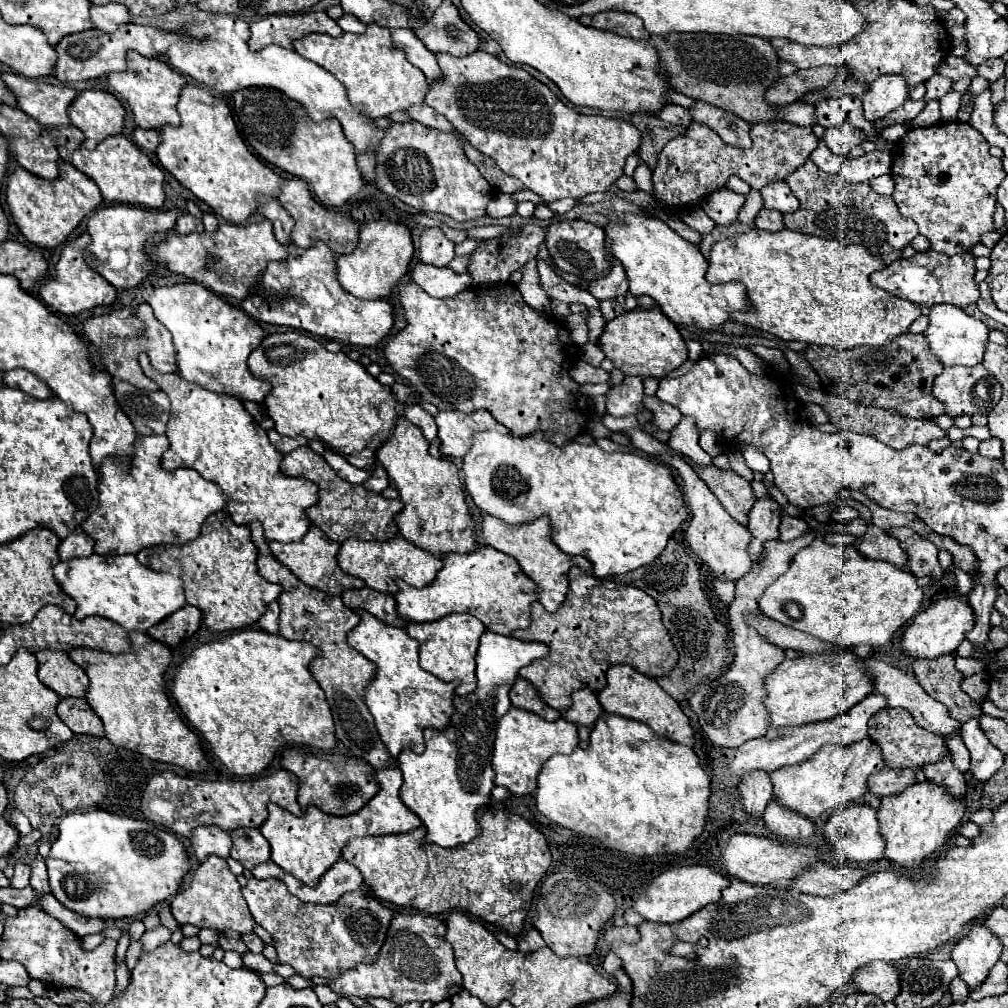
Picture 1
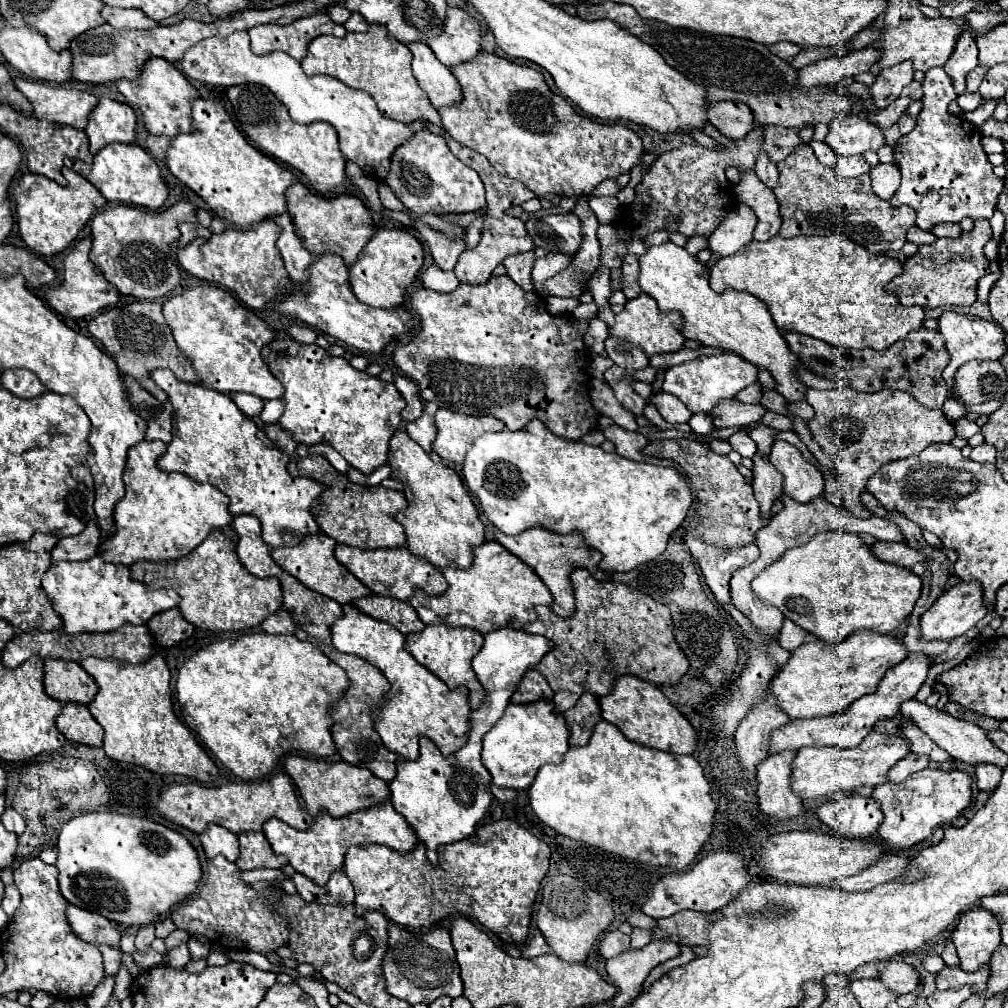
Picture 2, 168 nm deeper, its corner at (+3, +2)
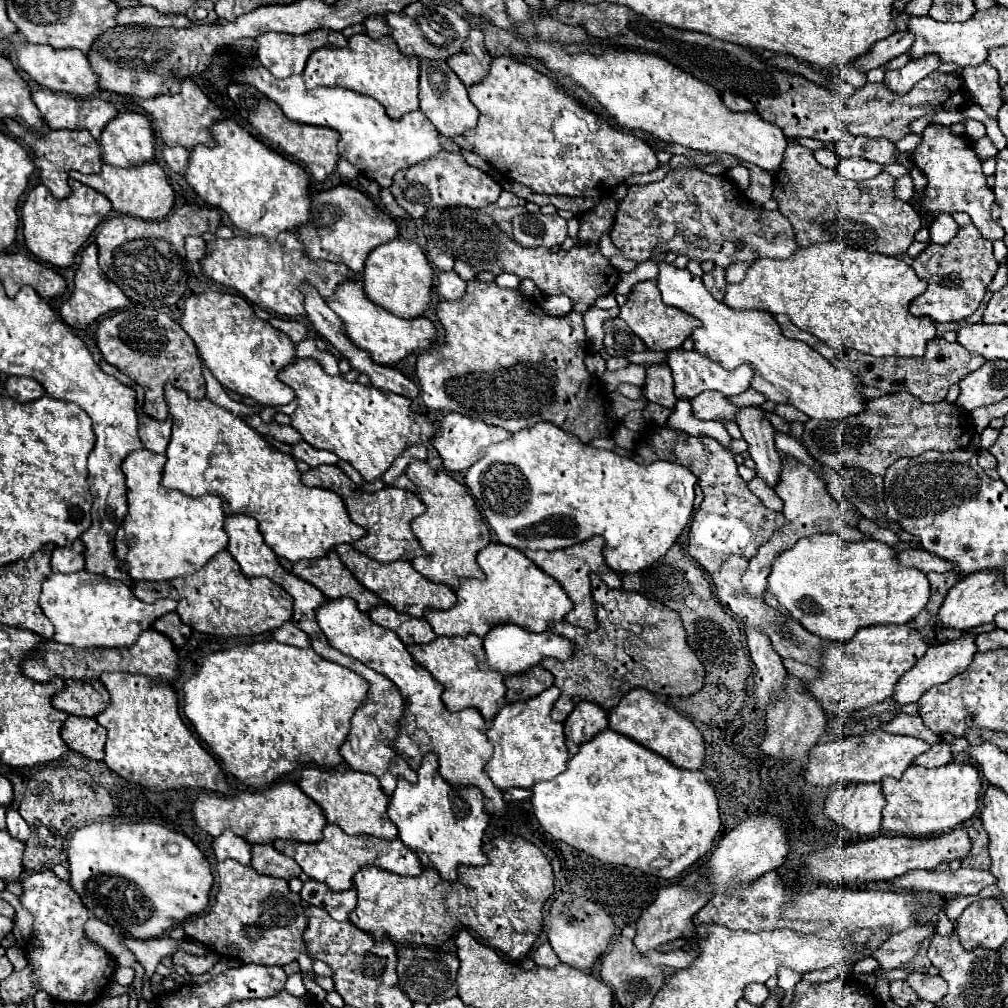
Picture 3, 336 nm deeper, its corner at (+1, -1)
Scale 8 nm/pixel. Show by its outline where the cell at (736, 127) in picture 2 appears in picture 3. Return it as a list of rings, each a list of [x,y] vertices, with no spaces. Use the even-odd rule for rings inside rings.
[[[726,92],[726,94],[722,94],[722,98],[724,98],[724,104],[726,104],[730,110],[734,110],[734,112],[754,110],[754,104],[752,104],[748,98],[744,98],[744,96],[736,96],[736,94]]]

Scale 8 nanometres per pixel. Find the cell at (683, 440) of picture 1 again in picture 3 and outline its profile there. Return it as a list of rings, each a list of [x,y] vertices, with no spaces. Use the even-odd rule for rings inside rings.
[[[660,362],[660,364],[644,364],[644,368],[646,368],[646,382],[644,382],[646,400],[672,410],[676,404],[676,396],[670,366],[666,362]]]

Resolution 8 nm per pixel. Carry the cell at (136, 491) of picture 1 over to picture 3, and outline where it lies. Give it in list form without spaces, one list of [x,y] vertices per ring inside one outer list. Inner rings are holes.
[[[136,450],[122,462],[128,516],[116,532],[116,558],[134,580],[172,580],[198,572],[210,558],[226,550],[222,500],[214,494],[200,498],[168,490],[160,484],[166,456],[150,450]]]

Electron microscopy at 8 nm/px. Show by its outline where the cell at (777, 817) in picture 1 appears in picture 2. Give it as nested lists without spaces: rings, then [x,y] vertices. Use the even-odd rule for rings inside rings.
[[[776,753],[776,757],[766,757],[760,763],[760,771],[758,771],[758,805],[760,809],[776,819],[794,819],[802,813],[802,801],[792,793],[790,785],[788,785],[788,777],[790,777],[790,763],[794,759],[796,753]]]

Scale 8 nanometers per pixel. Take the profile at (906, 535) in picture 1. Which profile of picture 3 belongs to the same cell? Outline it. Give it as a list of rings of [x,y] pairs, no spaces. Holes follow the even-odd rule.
[[[782,456],[782,472],[780,472],[780,480],[778,480],[778,484],[774,486],[774,490],[776,490],[776,494],[778,494],[778,496],[782,498],[782,502],[784,502],[784,510],[782,510],[782,512],[784,512],[788,524],[782,526],[782,528],[770,538],[770,542],[766,542],[766,544],[760,548],[758,556],[750,560],[750,566],[748,566],[748,570],[746,570],[742,582],[744,582],[746,590],[748,590],[752,596],[756,596],[756,598],[762,598],[762,596],[764,596],[766,578],[768,578],[768,574],[770,574],[770,566],[772,566],[774,558],[776,558],[780,552],[790,550],[800,538],[818,533],[835,533],[838,534],[842,540],[846,540],[846,542],[854,542],[854,540],[864,538],[858,528],[847,528],[846,525],[839,526],[840,508],[837,502],[832,500],[826,482],[824,482],[808,464],[798,462],[796,466],[792,466],[790,460],[786,460],[786,456]]]

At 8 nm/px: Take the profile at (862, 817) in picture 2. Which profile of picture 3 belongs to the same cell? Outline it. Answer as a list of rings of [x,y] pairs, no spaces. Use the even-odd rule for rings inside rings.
[[[880,782],[836,788],[826,800],[824,812],[856,834],[878,834],[886,800]]]

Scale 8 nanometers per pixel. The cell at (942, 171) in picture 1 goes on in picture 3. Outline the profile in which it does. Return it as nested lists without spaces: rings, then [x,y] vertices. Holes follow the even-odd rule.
[[[930,124],[922,132],[922,142],[914,150],[914,164],[924,170],[928,178],[926,198],[922,200],[922,208],[930,212],[930,216],[938,216],[940,212],[966,212],[972,218],[972,224],[980,230],[980,234],[994,242],[1004,238],[1004,230],[992,222],[990,206],[994,202],[992,188],[986,186],[986,176],[982,174],[982,162],[976,158],[970,140],[952,134],[946,126]]]

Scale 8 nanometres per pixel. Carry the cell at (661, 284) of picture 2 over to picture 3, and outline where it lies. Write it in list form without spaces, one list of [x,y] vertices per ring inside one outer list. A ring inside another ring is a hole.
[[[668,262],[660,264],[656,282],[664,304],[678,306],[680,310],[702,320],[704,326],[692,332],[694,348],[710,358],[716,358],[730,370],[738,368],[740,364],[750,366],[756,376],[750,386],[766,400],[772,400],[774,404],[792,404],[808,418],[818,420],[846,420],[864,412],[866,398],[860,392],[860,378],[844,366],[832,366],[806,342],[786,338],[772,314],[762,310],[732,310],[726,304],[716,302],[704,288],[702,278],[694,278],[690,270],[674,268]]]

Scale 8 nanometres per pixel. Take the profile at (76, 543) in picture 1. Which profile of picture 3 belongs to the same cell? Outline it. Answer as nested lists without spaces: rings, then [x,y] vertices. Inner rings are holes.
[[[74,540],[70,548],[56,548],[52,552],[52,572],[78,572],[84,568],[84,548]]]

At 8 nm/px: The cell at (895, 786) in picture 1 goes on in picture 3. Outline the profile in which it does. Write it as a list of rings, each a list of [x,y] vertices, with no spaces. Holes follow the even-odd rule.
[[[940,742],[936,746],[932,746],[928,752],[924,752],[918,762],[914,762],[916,766],[926,766],[926,768],[934,768],[934,766],[944,766],[948,762],[952,762],[952,746],[948,742]]]

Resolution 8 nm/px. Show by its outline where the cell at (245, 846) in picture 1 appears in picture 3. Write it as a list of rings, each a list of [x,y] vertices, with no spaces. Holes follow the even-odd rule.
[[[256,844],[252,846],[252,866],[254,870],[274,876],[274,878],[296,878],[302,874],[302,868],[296,864],[296,860],[282,856],[278,850],[274,850],[272,844]]]

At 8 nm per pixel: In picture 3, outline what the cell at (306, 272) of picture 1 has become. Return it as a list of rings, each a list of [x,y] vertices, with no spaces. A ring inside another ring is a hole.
[[[348,280],[346,284],[340,284],[336,288],[336,292],[340,292],[340,298],[338,296],[330,298],[328,306],[344,320],[344,326],[346,326],[346,332],[348,332],[350,340],[358,348],[370,352],[372,360],[376,364],[392,366],[412,352],[426,350],[438,338],[436,328],[428,318],[412,318],[412,320],[398,318],[392,312],[388,312],[386,308],[370,302],[368,296],[364,294],[364,288],[362,288],[360,280]]]

